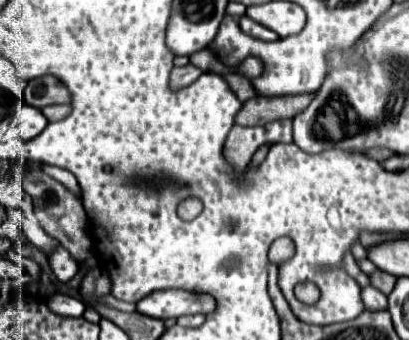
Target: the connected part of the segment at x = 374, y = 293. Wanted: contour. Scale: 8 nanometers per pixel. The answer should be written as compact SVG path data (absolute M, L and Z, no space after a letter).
M366 286L362 290L362 300L368 310L386 310L388 308L388 296L384 296L380 290Z

